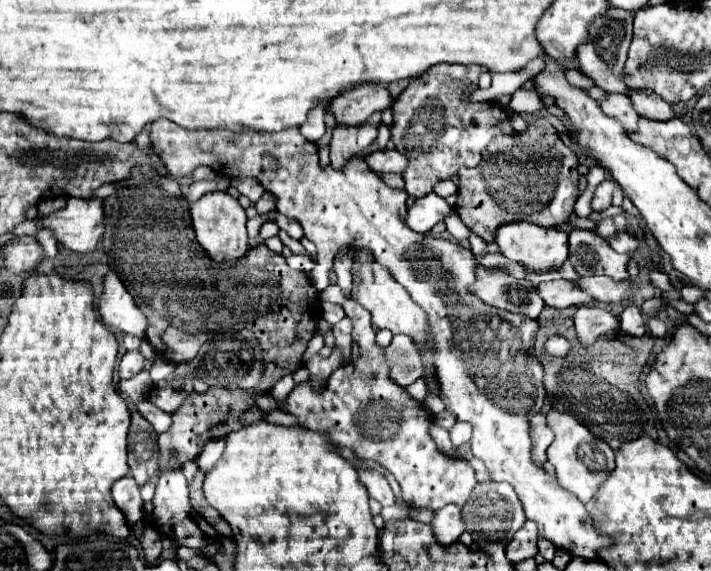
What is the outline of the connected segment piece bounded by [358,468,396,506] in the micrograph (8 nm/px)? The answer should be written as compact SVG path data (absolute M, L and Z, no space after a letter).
M366 468L362 472L358 470L358 478L366 486L370 498L378 500L382 506L392 506L396 502L390 484L386 482L386 478L378 470L372 470L372 468Z

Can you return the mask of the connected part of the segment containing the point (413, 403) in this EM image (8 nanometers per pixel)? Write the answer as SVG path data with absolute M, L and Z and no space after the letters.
M338 285L322 290L320 300L340 302L346 316L352 320L352 326L362 328L362 356L352 358L350 364L338 368L330 376L322 394L314 392L310 382L296 386L286 400L286 410L296 416L298 424L304 428L330 434L330 442L334 446L346 446L356 456L374 460L388 468L400 484L402 500L410 508L426 508L436 512L446 504L464 506L476 484L474 470L466 460L450 458L436 448L428 432L428 410L388 376L384 350L376 344L376 332L368 310L354 300L346 300Z

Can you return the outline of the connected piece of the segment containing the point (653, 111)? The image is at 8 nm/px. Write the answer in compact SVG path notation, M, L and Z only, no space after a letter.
M632 90L630 100L632 100L634 110L644 118L660 120L660 122L666 122L666 120L674 118L674 112L672 112L670 104L664 102L658 94L652 94L650 90Z

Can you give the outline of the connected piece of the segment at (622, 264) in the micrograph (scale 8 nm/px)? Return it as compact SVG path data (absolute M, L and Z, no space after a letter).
M590 230L570 232L570 262L578 274L606 274L612 280L626 280L628 260Z

